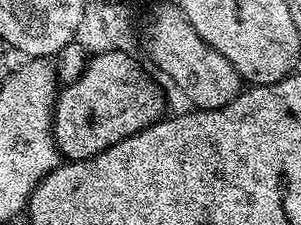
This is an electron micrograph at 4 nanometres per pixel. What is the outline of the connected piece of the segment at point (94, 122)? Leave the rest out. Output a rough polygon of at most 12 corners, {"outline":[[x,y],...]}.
{"outline":[[131,52],[64,84],[52,136],[85,160],[156,124],[164,96]]}

